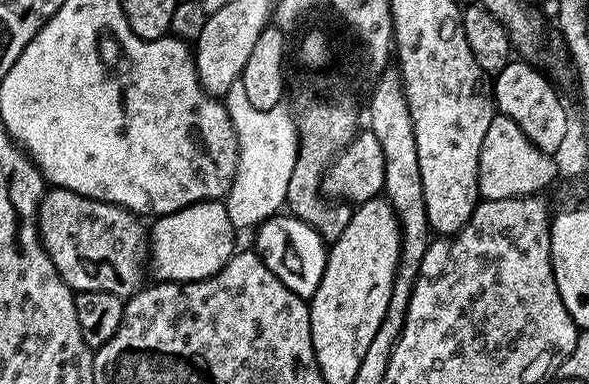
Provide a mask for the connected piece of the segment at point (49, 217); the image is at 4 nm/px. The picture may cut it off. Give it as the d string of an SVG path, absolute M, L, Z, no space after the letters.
M47 189L46 193L42 195L41 204L38 206L38 235L42 237L42 243L52 260L52 264L56 264L56 272L60 272L60 276L69 284L71 290L75 292L80 290L112 292L123 300L129 298L130 295L134 294L143 285L142 269L145 271L148 266L148 230L145 225L142 227L142 222L143 219L135 214L133 210L126 210L123 206L117 206L111 202L101 202L95 198L85 198L71 190Z

